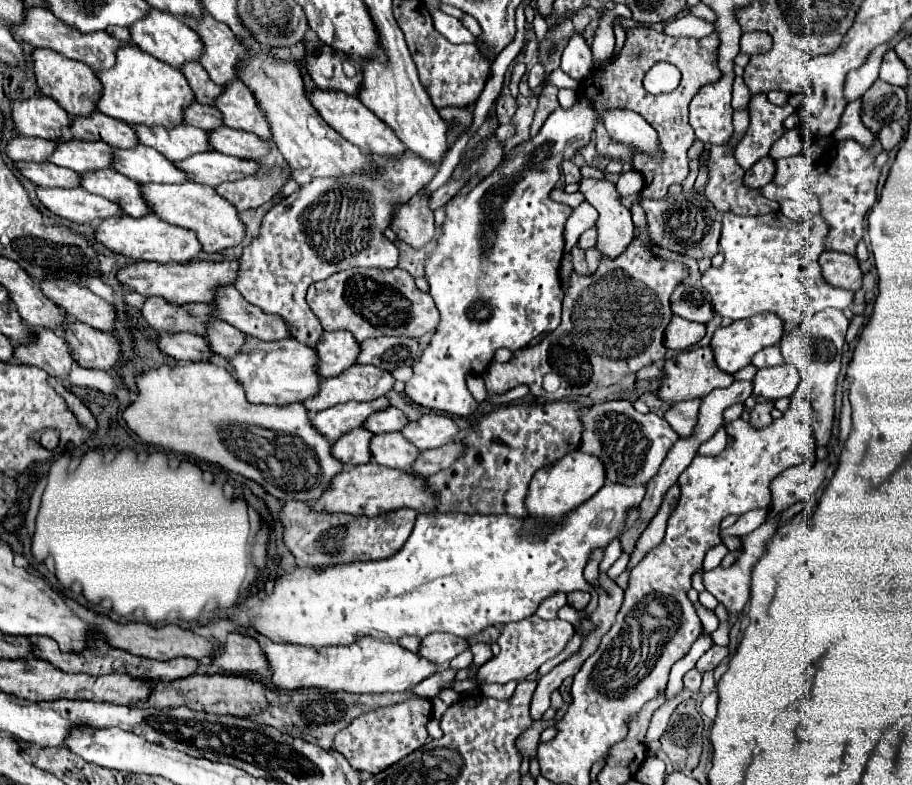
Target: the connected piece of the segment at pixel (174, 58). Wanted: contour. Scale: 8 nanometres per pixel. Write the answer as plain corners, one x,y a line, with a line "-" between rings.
150,9
150,13
146,17
132,23
130,37
132,37
134,45
138,45
142,51
150,53
152,57
156,57
172,67
180,67
186,61
196,61
202,53
202,43
200,43
198,35
188,25
184,25
182,19
178,19
166,11
158,11
158,9

